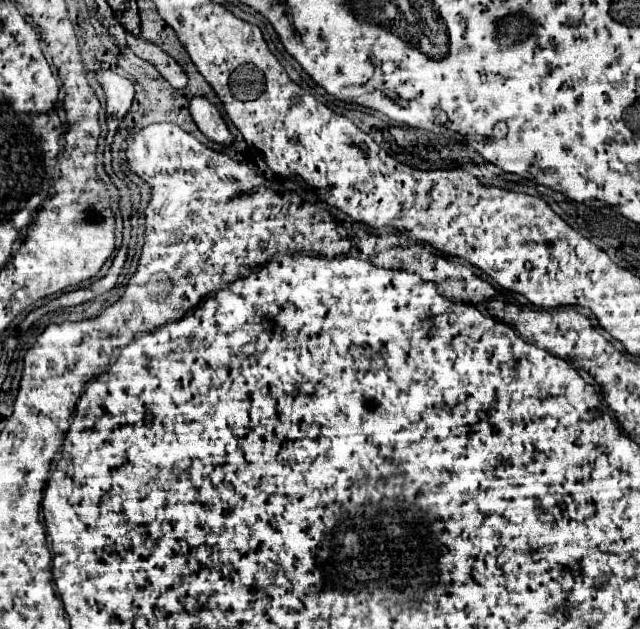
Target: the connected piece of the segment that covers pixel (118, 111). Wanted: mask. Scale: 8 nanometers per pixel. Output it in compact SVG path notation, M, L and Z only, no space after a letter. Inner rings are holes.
M100 69L96 73L98 83L102 85L104 93L106 93L106 123L108 123L108 135L106 141L112 143L112 137L118 129L118 123L122 121L122 117L128 113L130 105L132 105L132 97L134 97L134 85L130 79L120 77L118 73Z

